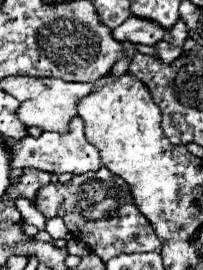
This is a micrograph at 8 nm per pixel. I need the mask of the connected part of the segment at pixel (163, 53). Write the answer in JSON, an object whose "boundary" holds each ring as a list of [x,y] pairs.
{"boundary":[[[158,42],[156,44],[156,50],[158,50],[158,58],[166,64],[174,62],[180,54],[182,54],[182,48],[180,46],[174,46],[174,44],[168,44],[168,42]]]}

